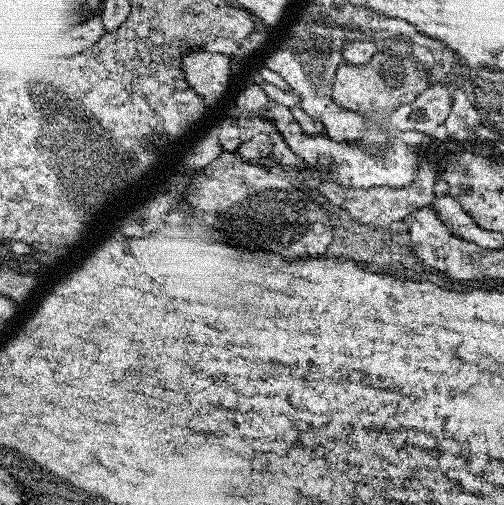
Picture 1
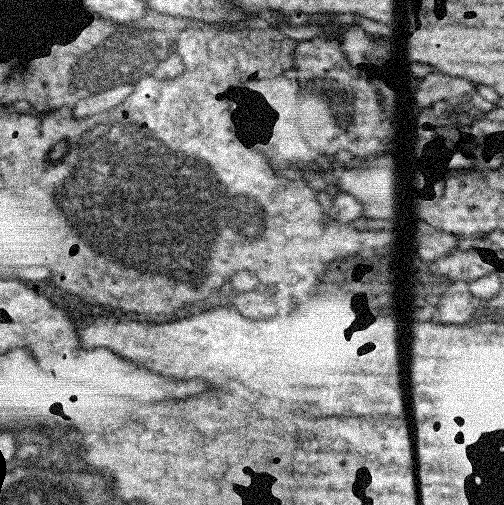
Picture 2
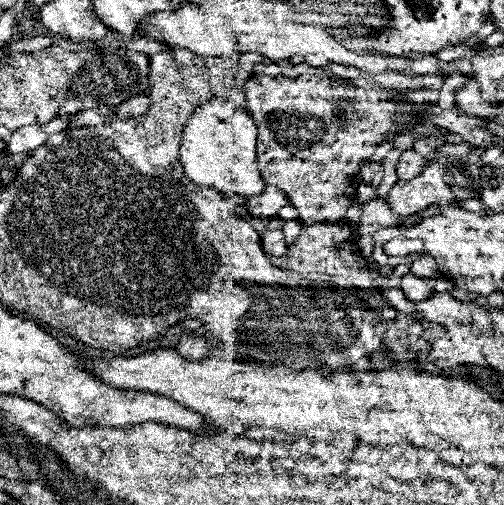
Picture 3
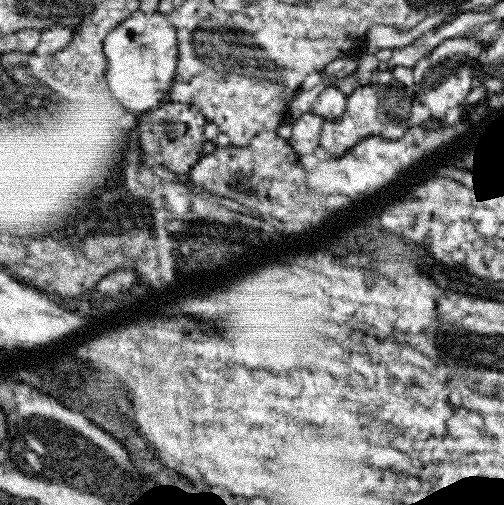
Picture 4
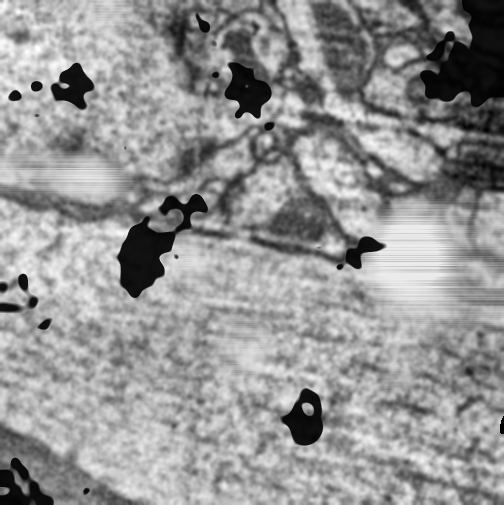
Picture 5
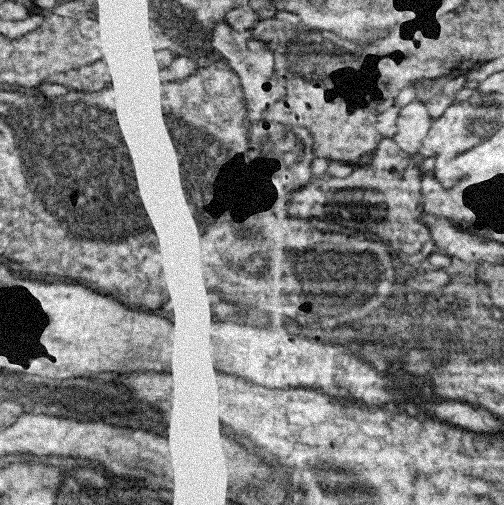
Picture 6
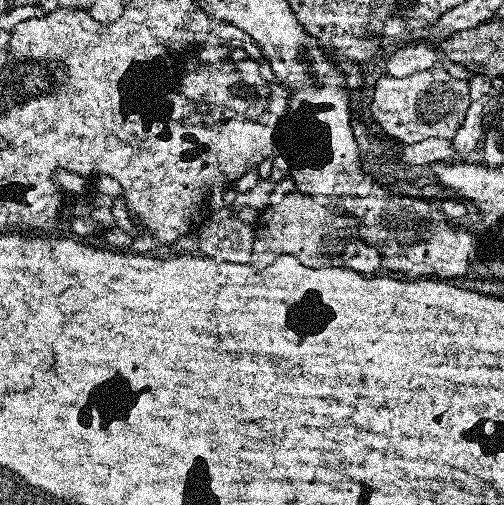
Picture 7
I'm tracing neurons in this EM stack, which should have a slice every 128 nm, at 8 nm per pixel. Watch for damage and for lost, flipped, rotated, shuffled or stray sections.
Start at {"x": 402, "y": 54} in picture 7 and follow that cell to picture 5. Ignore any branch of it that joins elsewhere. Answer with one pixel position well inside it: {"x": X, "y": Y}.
{"x": 395, "y": 57}

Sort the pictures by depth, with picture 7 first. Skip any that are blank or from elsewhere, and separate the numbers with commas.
7, 5, 1, 2, 3, 4, 6

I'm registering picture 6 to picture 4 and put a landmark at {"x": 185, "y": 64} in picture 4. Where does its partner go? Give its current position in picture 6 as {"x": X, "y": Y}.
{"x": 275, "y": 77}

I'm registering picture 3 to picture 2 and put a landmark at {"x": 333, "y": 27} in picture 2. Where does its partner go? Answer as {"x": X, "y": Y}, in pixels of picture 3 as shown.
{"x": 295, "y": 62}

